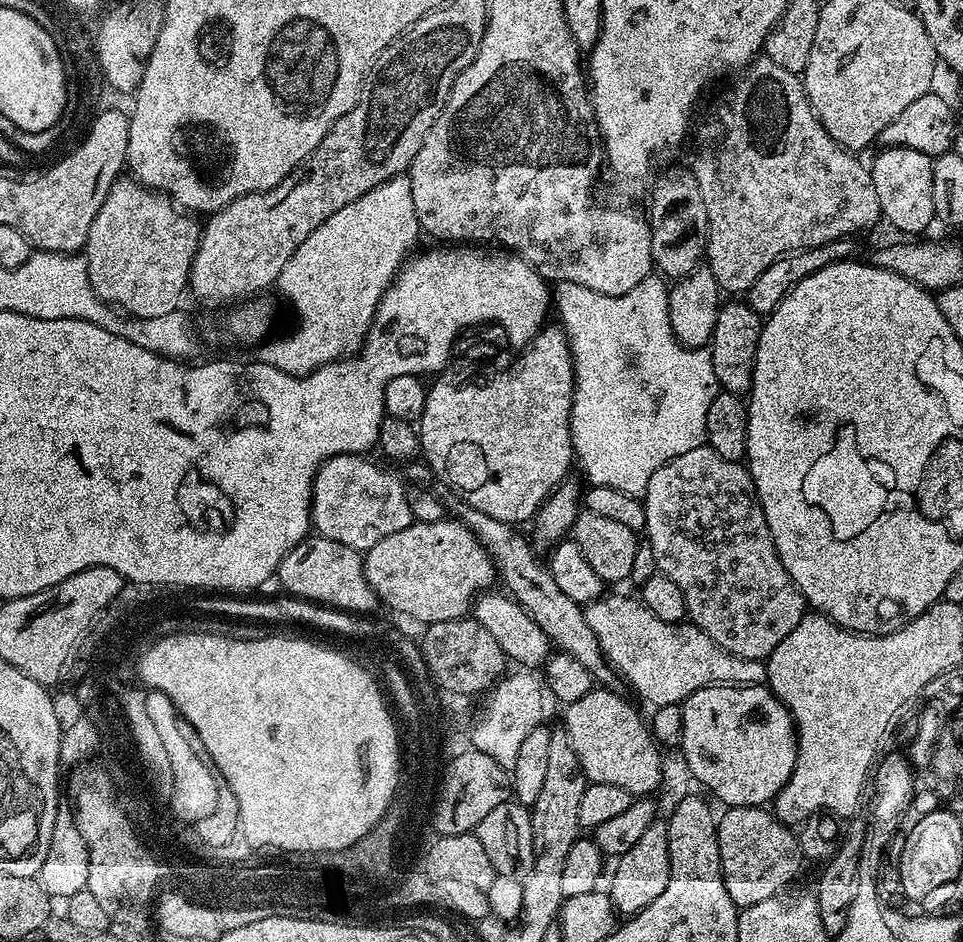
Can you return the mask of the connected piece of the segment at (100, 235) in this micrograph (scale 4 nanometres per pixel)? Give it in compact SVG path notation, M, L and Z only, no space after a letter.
M125 178L117 179L112 191L104 193L104 201L100 204L100 209L94 214L94 222L90 222L90 234L86 238L86 242L84 243L82 249L82 255L85 260L88 262L88 277L90 278L90 286L94 290L94 294L97 298L104 301L105 304L109 306L115 306L121 313L127 314L129 317L137 316L138 318L158 318L162 314L170 314L171 312L177 311L181 307L180 299L183 298L184 292L186 296L186 289L188 288L188 274L190 272L190 266L192 265L192 259L194 258L194 254L196 253L196 247L198 246L198 242L200 241L200 230L201 225L199 223L195 224L193 217L191 215L185 214L177 205L173 204L171 200L167 198L156 198L160 200L148 200L148 196L150 196L149 189L141 186L139 183L133 182L131 179L124 180Z

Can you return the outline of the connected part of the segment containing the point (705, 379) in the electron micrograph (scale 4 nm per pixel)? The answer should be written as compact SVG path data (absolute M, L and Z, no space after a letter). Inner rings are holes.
M650 274L625 296L603 296L578 286L578 282L557 280L550 292L555 315L560 315L559 323L568 326L572 320L576 327L570 332L570 344L574 369L572 446L578 468L580 464L589 485L610 486L634 497L643 494L654 470L667 460L705 443L707 410L718 393L711 351L707 347L682 346L670 330L668 288L663 282L659 275ZM620 320L624 323L621 340Z

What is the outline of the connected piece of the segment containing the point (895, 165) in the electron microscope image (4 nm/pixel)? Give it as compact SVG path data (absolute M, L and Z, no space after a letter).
M885 148L877 151L877 156L870 163L872 181L874 182L874 194L876 195L875 207L897 228L900 232L916 232L912 234L924 234L931 224L934 224L934 170L932 169L933 157L926 154L918 154L918 150L909 148Z

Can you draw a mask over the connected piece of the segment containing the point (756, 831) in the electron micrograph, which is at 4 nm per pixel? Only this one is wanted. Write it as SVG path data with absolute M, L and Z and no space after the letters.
M764 806L725 807L723 811L724 817L719 817L716 826L720 873L737 909L749 908L754 902L766 902L766 898L781 895L787 889L784 887L800 872L799 835Z

